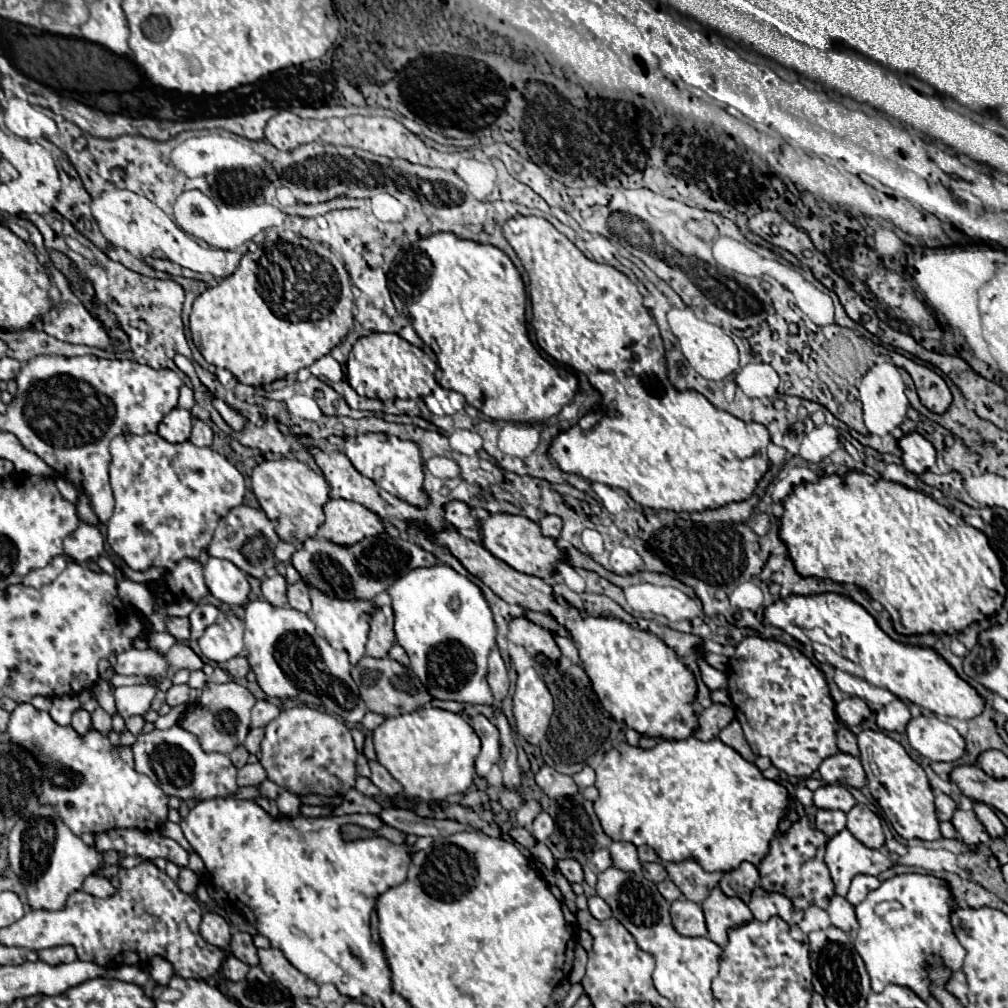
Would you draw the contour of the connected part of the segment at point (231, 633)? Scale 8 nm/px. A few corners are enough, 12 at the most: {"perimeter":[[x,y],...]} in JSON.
{"perimeter":[[226,616],[198,644],[222,664],[242,654],[244,622]]}

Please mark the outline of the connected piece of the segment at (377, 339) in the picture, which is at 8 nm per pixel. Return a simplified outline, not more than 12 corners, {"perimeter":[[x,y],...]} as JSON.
{"perimeter":[[358,338],[346,380],[360,396],[416,400],[438,386],[426,350]]}

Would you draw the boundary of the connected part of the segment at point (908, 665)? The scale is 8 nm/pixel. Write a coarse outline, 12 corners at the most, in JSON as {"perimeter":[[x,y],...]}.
{"perimeter":[[790,596],[764,622],[840,636],[866,682],[940,718],[984,698],[936,650],[890,640],[848,596]]}

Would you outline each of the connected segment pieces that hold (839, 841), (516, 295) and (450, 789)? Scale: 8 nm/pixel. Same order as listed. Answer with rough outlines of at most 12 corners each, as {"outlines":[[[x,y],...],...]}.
{"outlines":[[[846,828],[828,840],[824,860],[834,892],[846,896],[856,874],[892,866]],[[436,232],[386,274],[440,366],[490,420],[538,424],[578,380],[526,330],[492,244]],[[422,706],[372,732],[410,798],[472,786],[480,738],[460,714]]]}

